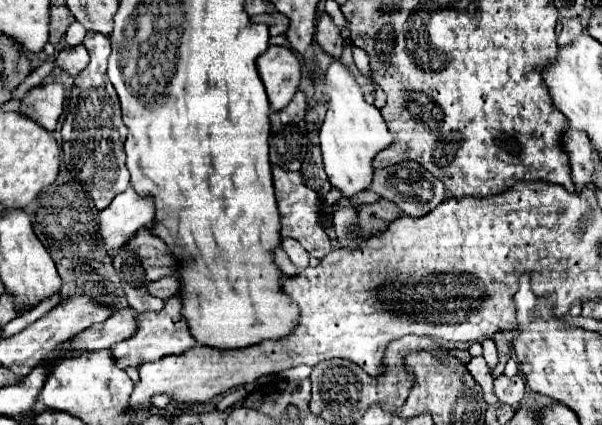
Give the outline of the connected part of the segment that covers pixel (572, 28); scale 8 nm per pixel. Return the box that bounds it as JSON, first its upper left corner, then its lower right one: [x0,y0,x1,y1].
[558,17,584,45]

